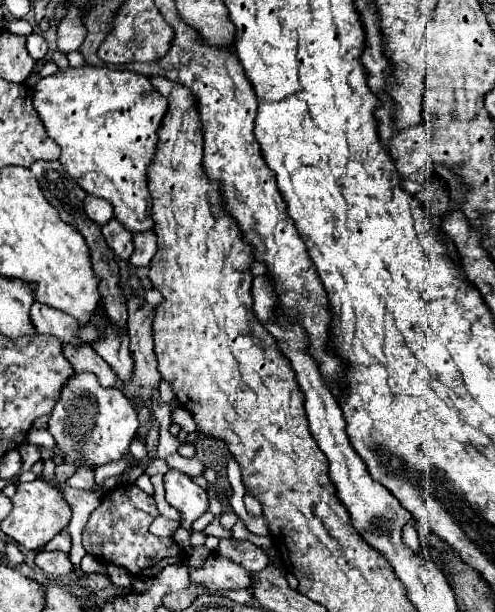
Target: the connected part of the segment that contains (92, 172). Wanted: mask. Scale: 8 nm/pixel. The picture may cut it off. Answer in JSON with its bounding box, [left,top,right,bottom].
[33,67,167,233]

